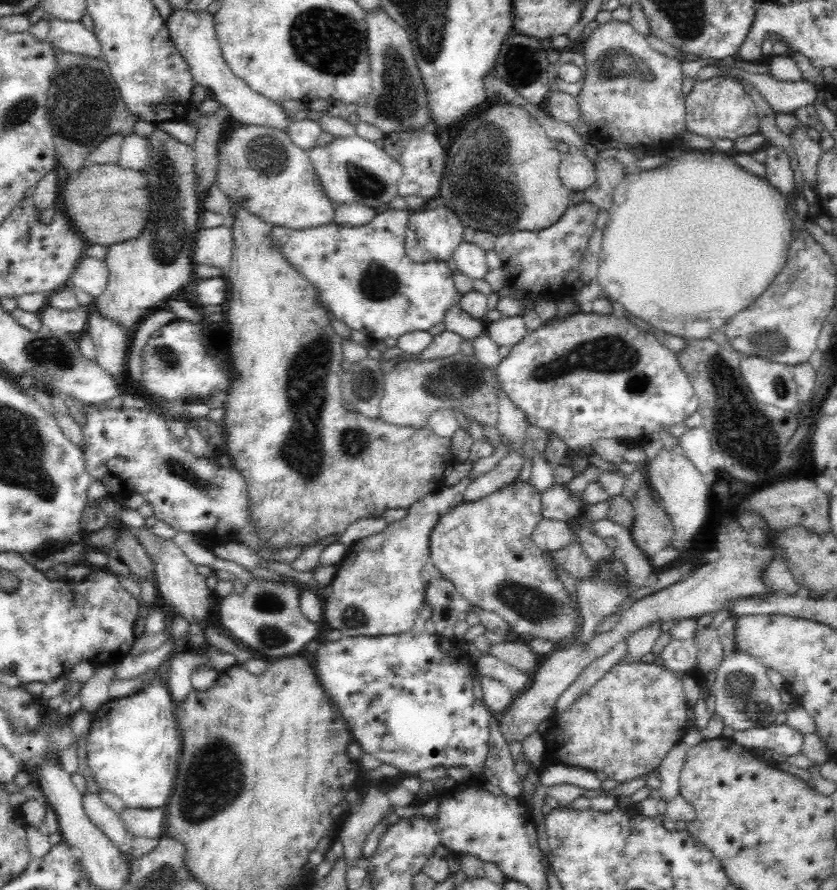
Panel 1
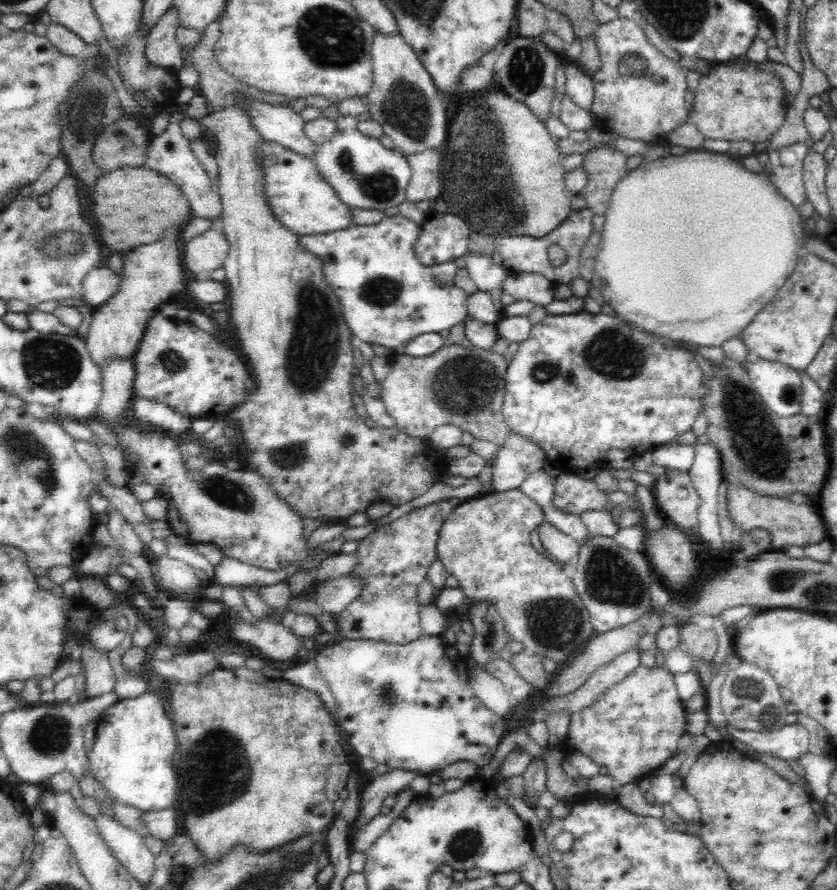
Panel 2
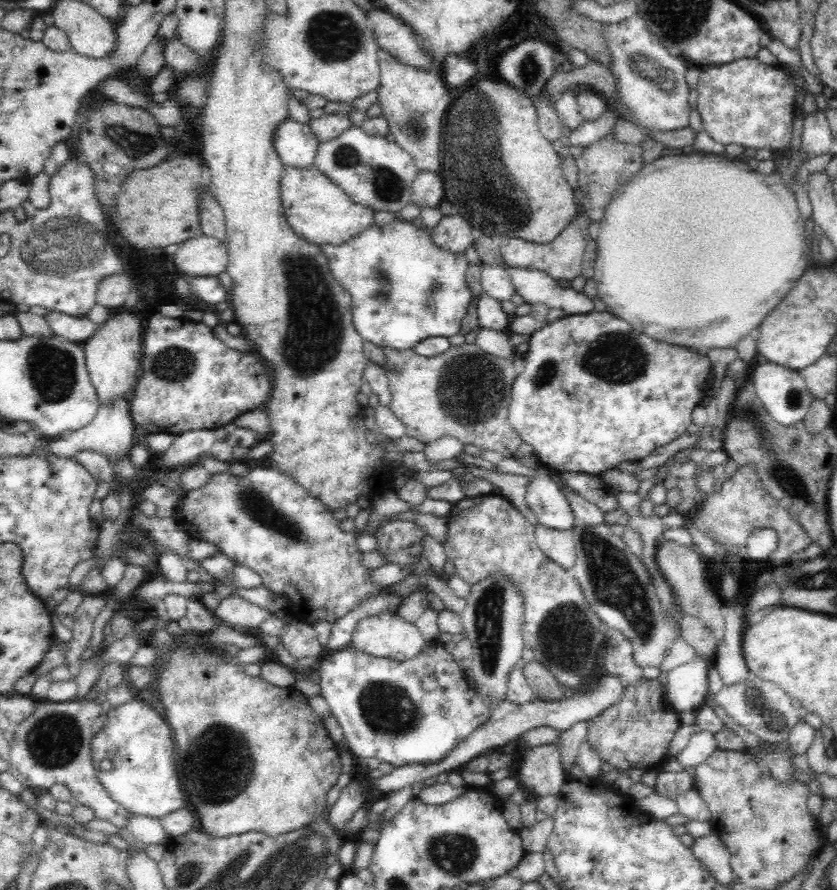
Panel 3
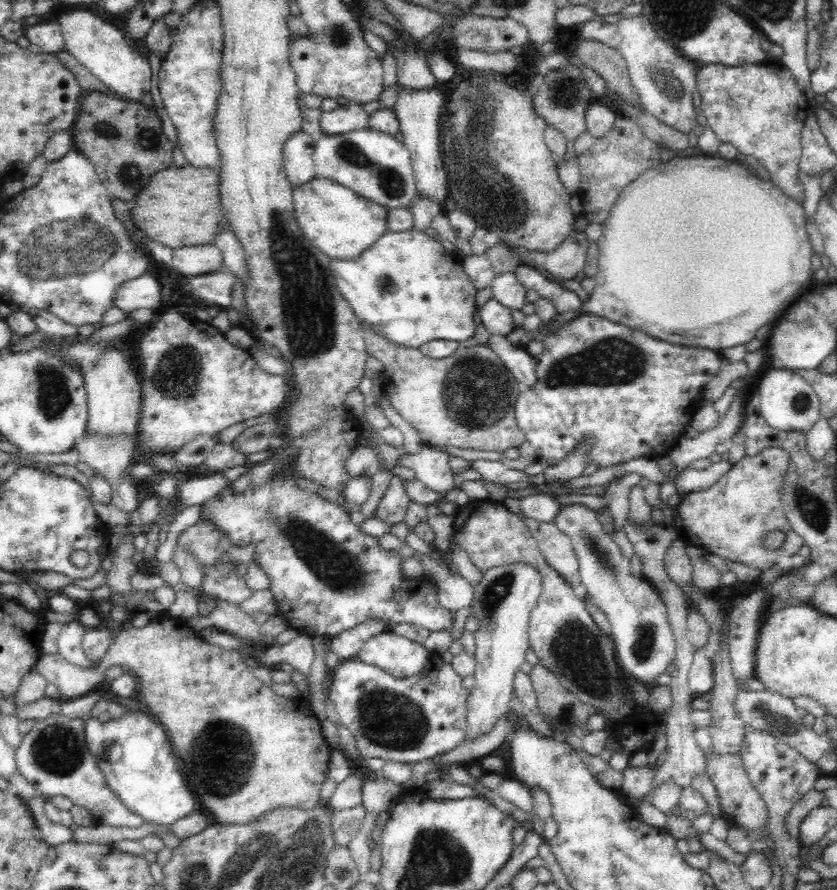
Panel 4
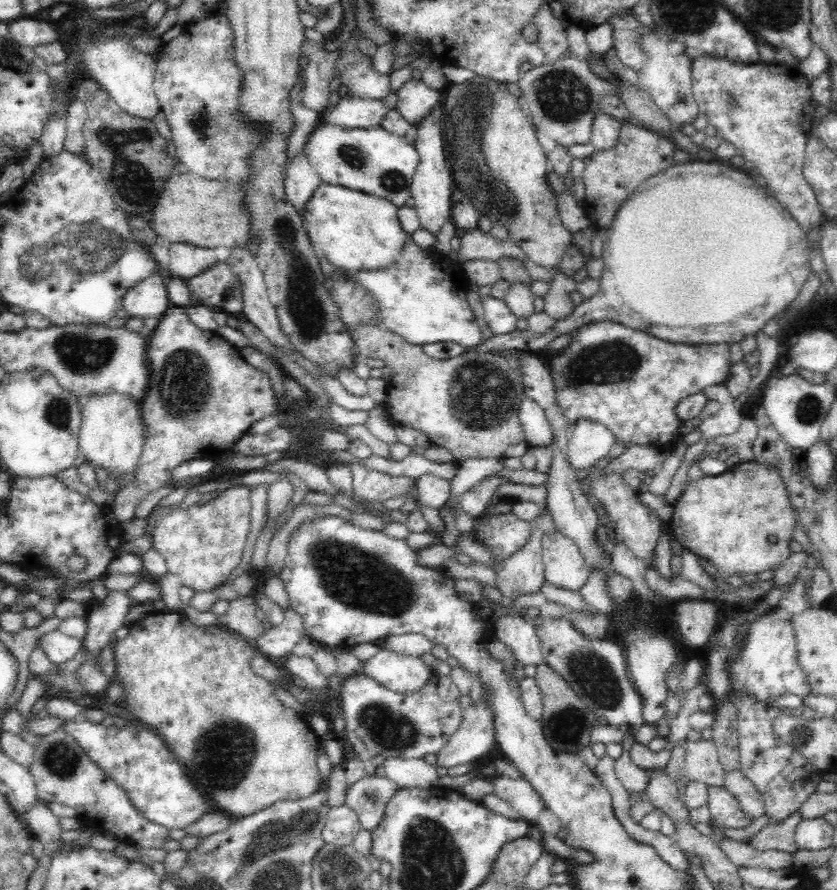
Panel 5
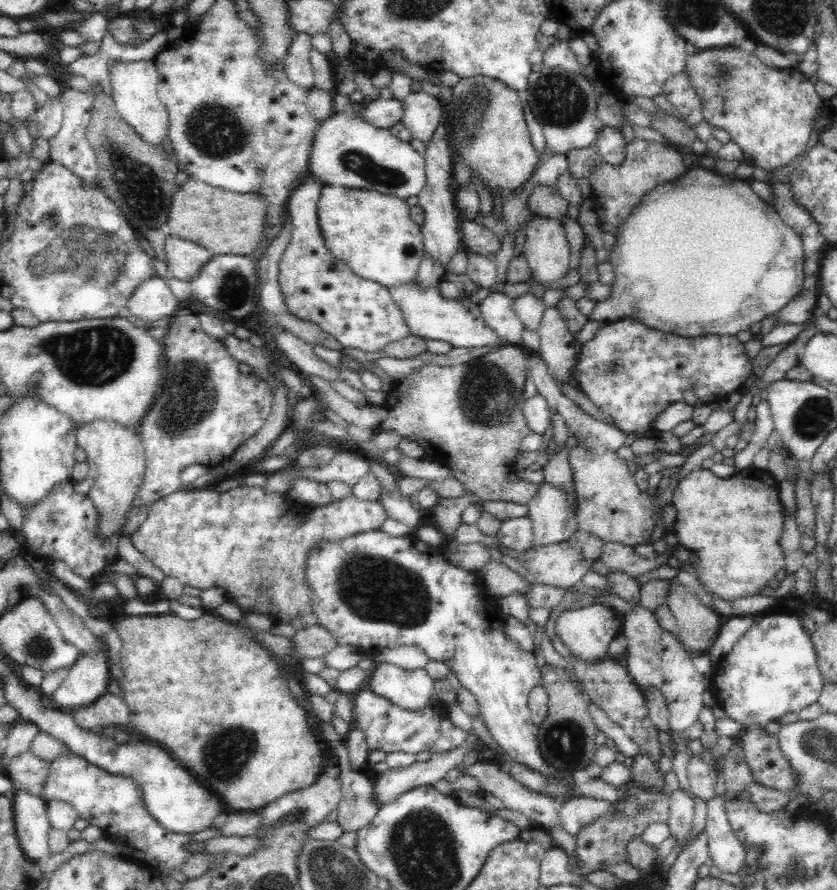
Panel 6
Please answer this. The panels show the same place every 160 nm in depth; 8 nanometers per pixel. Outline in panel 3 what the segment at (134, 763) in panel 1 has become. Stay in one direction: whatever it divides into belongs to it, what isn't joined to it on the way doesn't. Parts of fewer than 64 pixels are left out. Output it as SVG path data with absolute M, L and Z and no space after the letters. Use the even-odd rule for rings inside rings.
M134 699L111 708L107 712L105 724L91 740L93 765L96 767L98 780L104 785L106 792L132 816L144 815L156 819L189 807L187 796L182 794L184 786L174 764L174 748L172 729L164 717L144 700Z

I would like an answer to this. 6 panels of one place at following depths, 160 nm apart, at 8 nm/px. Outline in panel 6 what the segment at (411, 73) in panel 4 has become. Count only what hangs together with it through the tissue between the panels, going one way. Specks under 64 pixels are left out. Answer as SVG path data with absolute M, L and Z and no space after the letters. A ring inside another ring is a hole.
M412 92L404 97L404 110L401 124L425 144L432 138L434 131L443 122L443 106L439 97L426 92Z

